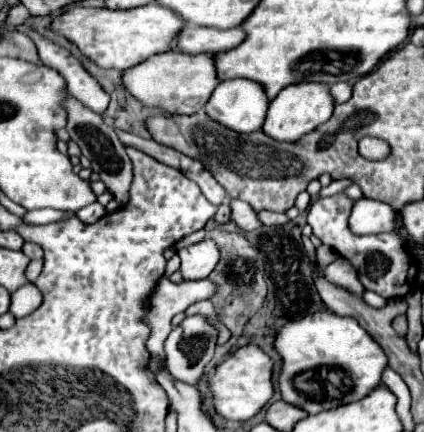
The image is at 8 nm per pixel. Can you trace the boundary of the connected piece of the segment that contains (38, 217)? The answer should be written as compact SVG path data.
M38 209L38 211L28 211L22 219L24 223L30 223L30 225L44 225L44 223L54 223L58 219L66 219L70 217L70 213L60 213L60 211L54 211L54 209Z

